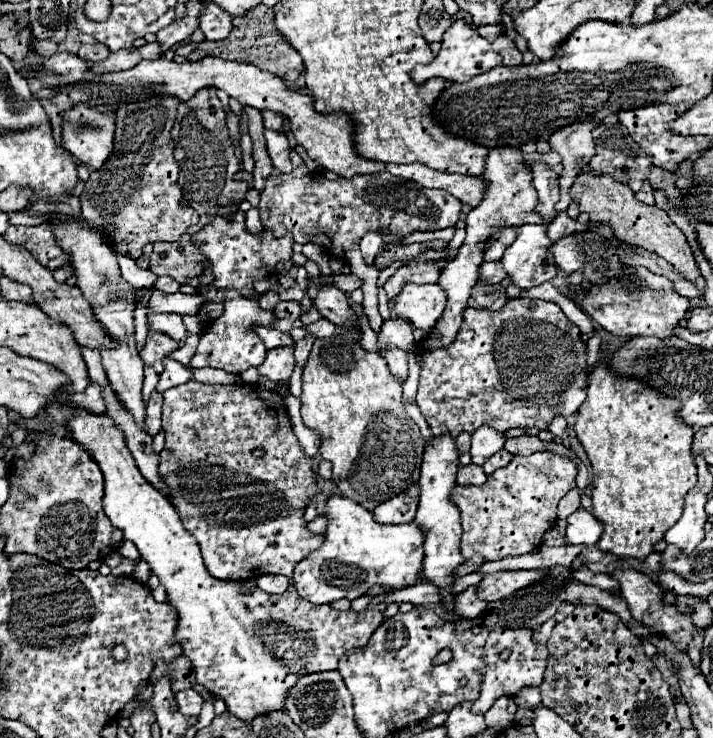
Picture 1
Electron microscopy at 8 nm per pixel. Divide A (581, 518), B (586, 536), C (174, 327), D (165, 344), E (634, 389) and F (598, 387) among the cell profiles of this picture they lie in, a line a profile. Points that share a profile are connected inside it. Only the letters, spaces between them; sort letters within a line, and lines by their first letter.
A B
C
D
E F

